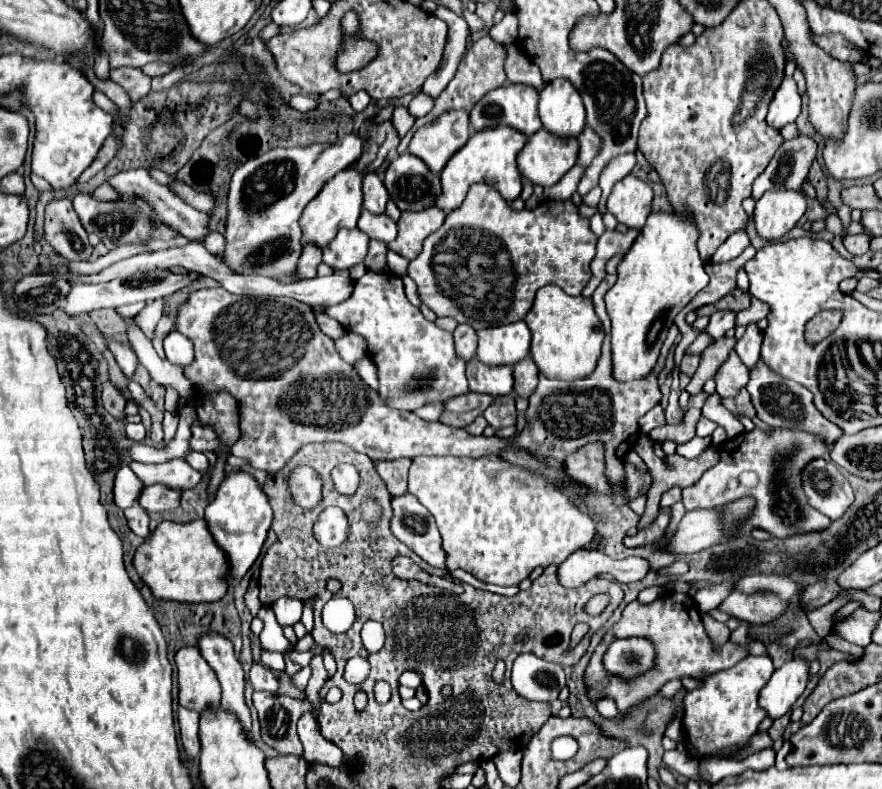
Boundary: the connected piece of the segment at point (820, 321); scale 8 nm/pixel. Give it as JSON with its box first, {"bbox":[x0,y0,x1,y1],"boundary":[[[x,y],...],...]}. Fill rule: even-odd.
{"bbox":[806,312,842,344],"boundary":[[[820,312],[820,314],[816,314],[806,326],[806,340],[810,344],[824,340],[830,332],[836,330],[840,320],[842,320],[842,312]]]}

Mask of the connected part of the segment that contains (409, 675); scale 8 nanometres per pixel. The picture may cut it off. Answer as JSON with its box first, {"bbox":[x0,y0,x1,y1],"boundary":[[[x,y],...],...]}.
{"bbox":[399,671,422,689],"boundary":[[[413,671],[404,672],[399,678],[400,685],[404,685],[413,689],[422,685],[422,680],[419,674]]]}

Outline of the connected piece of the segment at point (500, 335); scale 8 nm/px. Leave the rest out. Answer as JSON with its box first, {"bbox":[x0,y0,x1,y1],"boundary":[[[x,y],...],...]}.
{"bbox":[476,320,532,366],"boundary":[[[524,320],[496,326],[496,328],[486,328],[478,332],[478,354],[476,356],[488,366],[502,366],[504,362],[510,362],[510,366],[514,366],[516,362],[520,362],[522,358],[530,354],[530,340],[532,340],[532,332]]]}

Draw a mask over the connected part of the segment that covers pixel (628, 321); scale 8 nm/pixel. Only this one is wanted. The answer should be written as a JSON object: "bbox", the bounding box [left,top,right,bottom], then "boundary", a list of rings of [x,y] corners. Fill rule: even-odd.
{"bbox":[606,212,708,382],"boundary":[[[652,212],[640,230],[636,242],[632,244],[630,252],[618,264],[618,280],[606,292],[606,310],[612,322],[612,366],[614,378],[618,382],[630,382],[644,378],[656,366],[660,356],[660,348],[666,340],[668,328],[674,324],[676,314],[708,284],[708,274],[704,272],[704,262],[696,248],[696,226],[692,222],[682,220],[674,212]]]}

